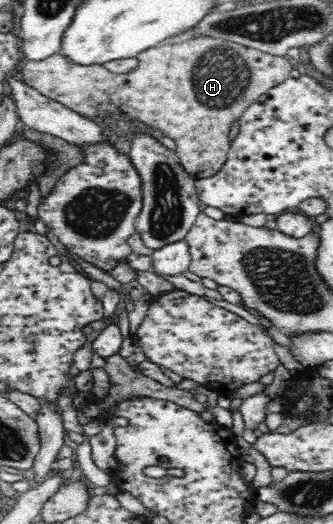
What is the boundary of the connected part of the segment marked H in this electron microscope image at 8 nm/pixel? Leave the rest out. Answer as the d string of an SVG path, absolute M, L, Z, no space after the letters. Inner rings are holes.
M201 34L177 42L160 44L137 55L137 66L125 75L115 75L104 65L83 66L69 62L65 54L57 52L40 62L27 61L21 69L23 82L40 94L62 103L65 107L88 115L123 115L127 121L143 121L145 125L165 131L175 141L174 152L183 169L195 179L215 175L226 163L230 150L229 127L235 119L255 103L268 89L289 78L295 65L289 57L276 57L261 50L249 49L237 42Z

